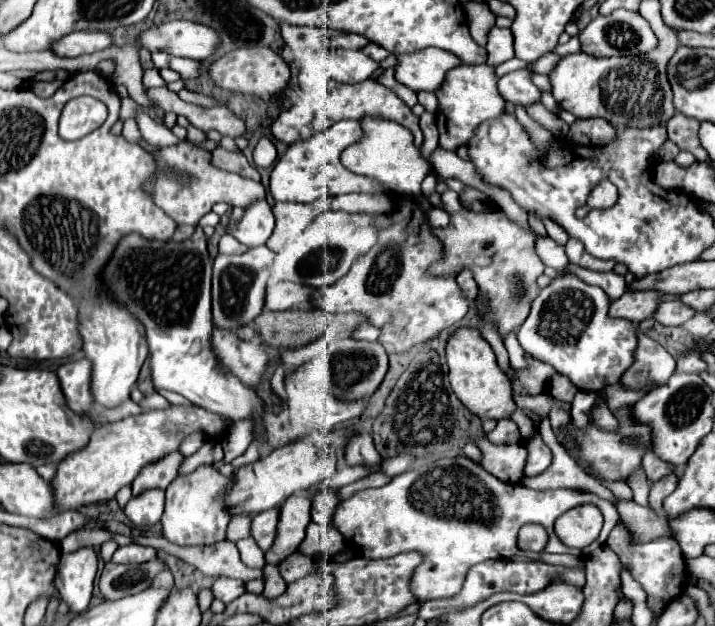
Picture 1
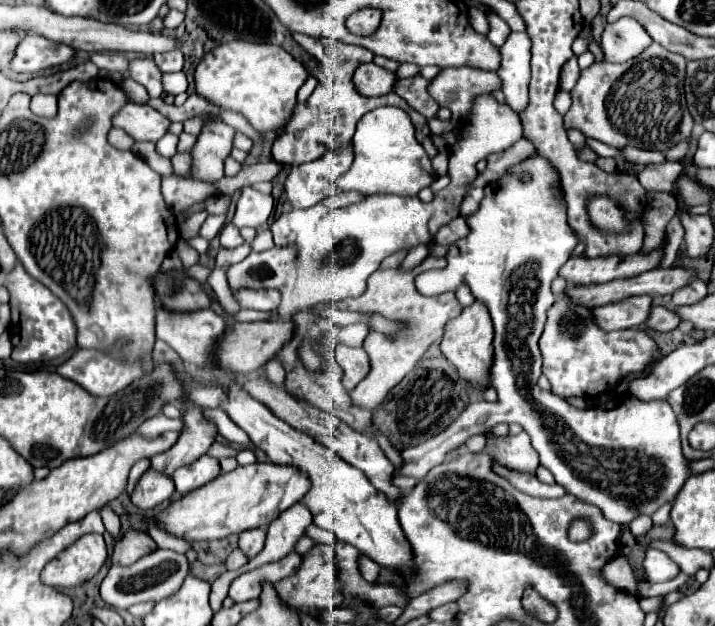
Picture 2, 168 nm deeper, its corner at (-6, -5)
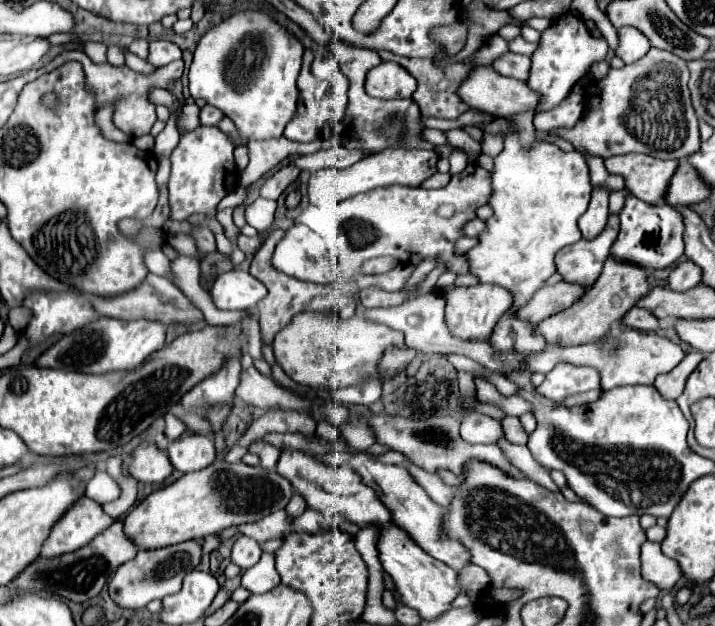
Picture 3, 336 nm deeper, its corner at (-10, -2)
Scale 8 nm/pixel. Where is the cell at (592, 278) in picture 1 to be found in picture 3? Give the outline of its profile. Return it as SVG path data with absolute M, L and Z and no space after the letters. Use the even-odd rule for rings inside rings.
M628 194L628 198L624 198L624 210L620 212L620 234L612 246L612 254L626 262L636 262L638 266L648 268L648 264L654 264L654 248L684 248L682 232L684 224L676 208L668 204L652 206L634 194Z

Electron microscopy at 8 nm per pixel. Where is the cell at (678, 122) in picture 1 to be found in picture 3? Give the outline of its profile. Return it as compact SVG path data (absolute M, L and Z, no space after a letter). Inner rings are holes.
M624 154L604 160L608 172L620 174L632 194L650 204L660 204L678 162L658 160L646 154Z

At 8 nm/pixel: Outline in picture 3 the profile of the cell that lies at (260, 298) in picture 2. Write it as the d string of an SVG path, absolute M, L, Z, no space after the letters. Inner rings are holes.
M240 268L220 274L210 288L212 302L220 310L254 308L256 302L264 298L264 294L266 294L264 284L260 284L248 270Z

